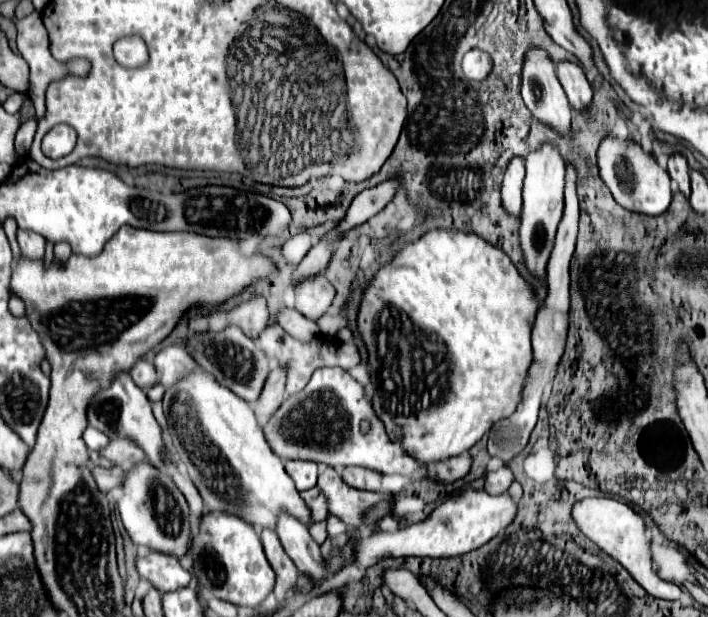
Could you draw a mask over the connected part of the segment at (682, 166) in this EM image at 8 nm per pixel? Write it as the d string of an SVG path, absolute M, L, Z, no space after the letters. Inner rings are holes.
M671 155L669 157L669 163L667 163L667 171L671 175L671 179L675 181L677 189L685 195L690 197L691 186L690 186L690 174L689 167L687 167L687 159L683 155Z

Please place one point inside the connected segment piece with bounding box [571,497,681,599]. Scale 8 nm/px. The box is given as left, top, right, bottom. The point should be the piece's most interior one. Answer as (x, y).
(613, 526)

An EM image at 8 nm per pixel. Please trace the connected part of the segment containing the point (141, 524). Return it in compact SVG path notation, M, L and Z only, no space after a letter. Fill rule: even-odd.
M143 463L127 473L123 485L125 495L119 499L117 507L133 543L181 559L187 553L187 543L191 543L191 523L189 505L183 493L175 487L173 479L165 471L159 471L149 463Z

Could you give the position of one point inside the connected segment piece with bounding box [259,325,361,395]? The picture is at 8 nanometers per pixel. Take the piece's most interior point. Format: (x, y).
(301, 359)

